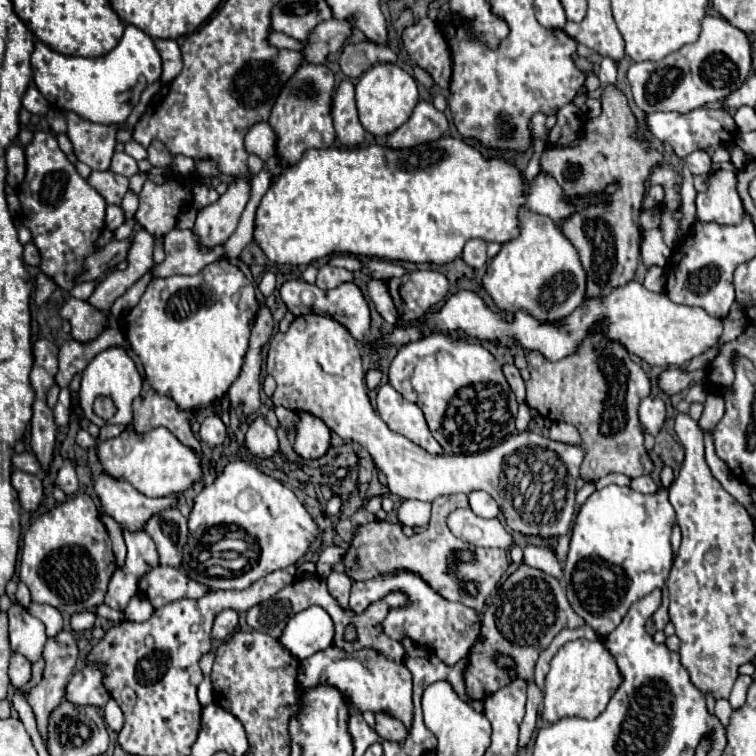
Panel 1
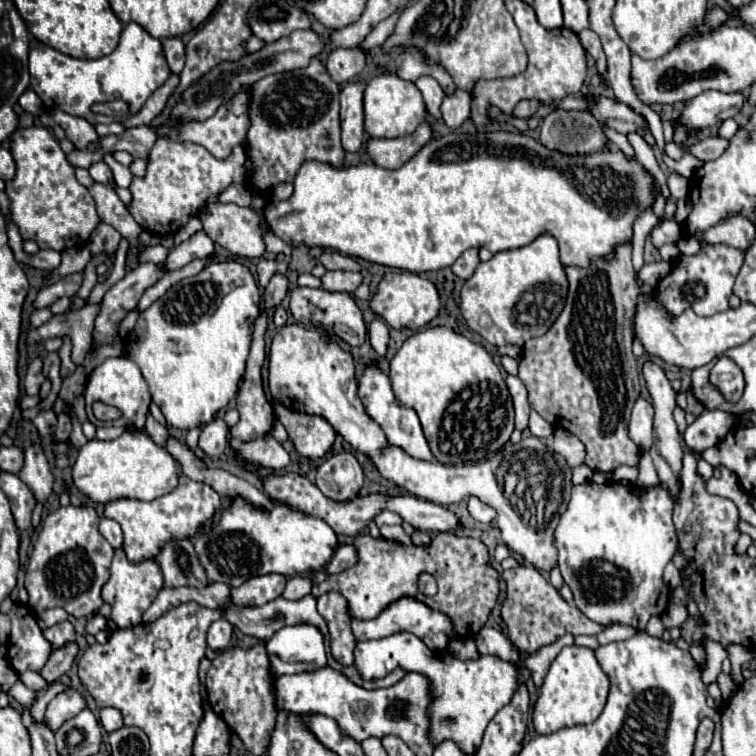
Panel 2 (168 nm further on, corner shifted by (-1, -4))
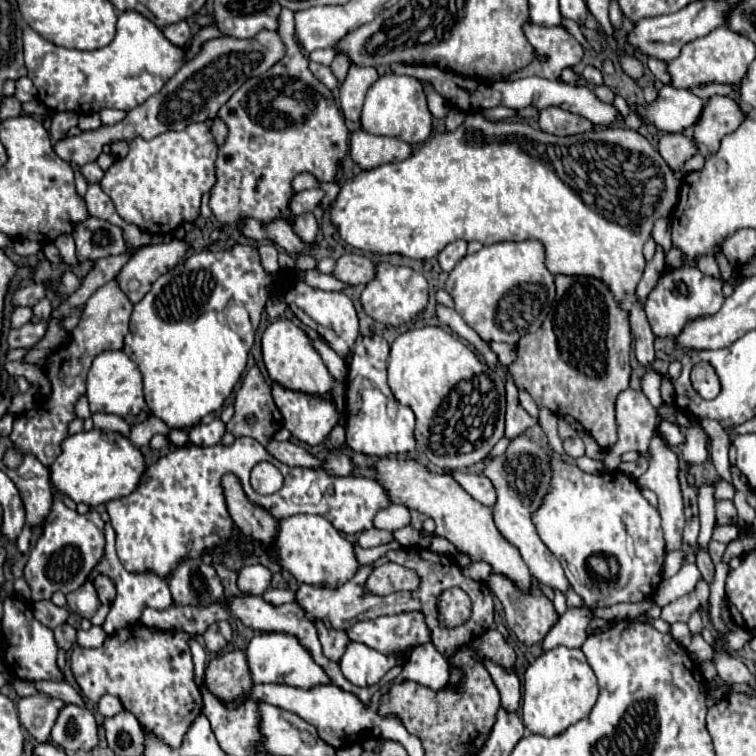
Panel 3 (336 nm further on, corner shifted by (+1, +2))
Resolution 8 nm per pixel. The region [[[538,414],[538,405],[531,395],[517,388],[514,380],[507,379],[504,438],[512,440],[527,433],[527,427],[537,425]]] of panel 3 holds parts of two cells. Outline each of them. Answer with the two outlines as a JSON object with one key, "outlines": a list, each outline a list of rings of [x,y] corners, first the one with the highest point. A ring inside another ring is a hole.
{"outlines":[[[[512,379],[506,380],[506,412],[504,421],[504,438],[515,439],[521,434],[527,433],[527,427],[537,425],[537,419],[528,415],[527,411],[521,407],[518,399],[518,390]]],[[[518,390],[518,399],[519,404],[525,411],[527,411],[528,415],[530,415],[532,418],[538,418],[539,414],[539,408],[538,405],[536,405],[535,401],[533,401],[533,398],[529,393],[526,393],[525,390]]]]}

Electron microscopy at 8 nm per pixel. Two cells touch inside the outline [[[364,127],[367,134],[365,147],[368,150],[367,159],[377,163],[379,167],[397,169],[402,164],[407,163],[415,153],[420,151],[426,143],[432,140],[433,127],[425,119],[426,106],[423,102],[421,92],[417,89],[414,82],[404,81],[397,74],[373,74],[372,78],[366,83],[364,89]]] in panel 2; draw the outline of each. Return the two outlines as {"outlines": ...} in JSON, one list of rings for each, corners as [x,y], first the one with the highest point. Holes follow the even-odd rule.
{"outlines":[[[[373,74],[364,89],[364,127],[367,139],[397,138],[414,133],[425,122],[426,106],[414,82],[404,81],[397,74]]],[[[425,120],[421,126],[407,136],[397,138],[370,138],[365,141],[367,159],[379,167],[397,169],[407,163],[415,153],[432,140],[433,127]]]]}

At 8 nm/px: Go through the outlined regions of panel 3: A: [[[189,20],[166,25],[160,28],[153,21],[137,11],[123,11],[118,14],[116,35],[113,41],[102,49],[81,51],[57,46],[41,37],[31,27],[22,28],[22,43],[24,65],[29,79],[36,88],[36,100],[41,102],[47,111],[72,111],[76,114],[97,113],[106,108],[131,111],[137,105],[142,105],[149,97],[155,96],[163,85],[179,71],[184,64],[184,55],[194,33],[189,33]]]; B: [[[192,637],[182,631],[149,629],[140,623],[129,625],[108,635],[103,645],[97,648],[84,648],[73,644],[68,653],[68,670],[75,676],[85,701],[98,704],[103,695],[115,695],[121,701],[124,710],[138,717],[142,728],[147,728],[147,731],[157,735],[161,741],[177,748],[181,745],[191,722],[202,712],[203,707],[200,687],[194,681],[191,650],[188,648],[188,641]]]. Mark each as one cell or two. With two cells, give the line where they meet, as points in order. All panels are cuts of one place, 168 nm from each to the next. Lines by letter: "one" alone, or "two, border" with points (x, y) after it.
A: two, border (162, 28), (162, 32), (174, 44), (185, 48)
B: one

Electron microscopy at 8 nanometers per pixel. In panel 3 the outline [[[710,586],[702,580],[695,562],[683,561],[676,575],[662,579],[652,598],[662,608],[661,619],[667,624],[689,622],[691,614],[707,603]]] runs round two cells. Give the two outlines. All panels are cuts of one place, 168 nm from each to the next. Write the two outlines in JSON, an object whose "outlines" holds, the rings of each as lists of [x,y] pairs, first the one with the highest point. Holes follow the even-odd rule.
{"outlines":[[[[687,560],[683,561],[676,575],[669,579],[662,579],[657,585],[652,596],[654,604],[663,608],[665,605],[688,595],[688,593],[695,592],[700,580],[702,580],[702,576],[697,564]]],[[[700,580],[695,592],[688,593],[662,608],[661,619],[667,624],[675,622],[689,622],[691,614],[700,610],[702,604],[707,603],[710,586],[705,580]]]]}

